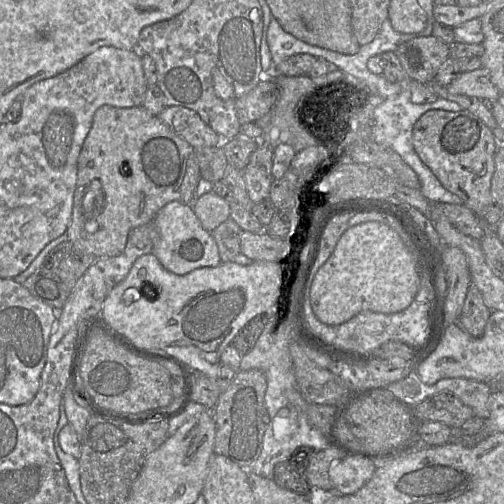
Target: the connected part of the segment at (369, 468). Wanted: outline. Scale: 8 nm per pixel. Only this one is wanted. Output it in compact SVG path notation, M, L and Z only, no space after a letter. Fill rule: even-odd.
M344 456L329 468L333 491L341 495L356 493L373 477L376 469L377 464L372 460Z

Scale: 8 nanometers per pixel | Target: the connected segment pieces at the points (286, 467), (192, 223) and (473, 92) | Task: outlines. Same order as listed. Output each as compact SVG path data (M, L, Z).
M300 450L296 454L296 465L291 464L291 459L277 463L271 473L271 479L284 489L300 495L308 494L311 485L305 477L305 471L309 461L310 454Z
M172 201L157 213L153 222L158 230L158 241L152 253L166 270L185 275L201 267L217 267L222 263L211 232L203 228L191 204Z
M479 69L459 73L448 86L451 94L476 97L478 99L499 100L500 94L495 85L491 82L488 69Z

